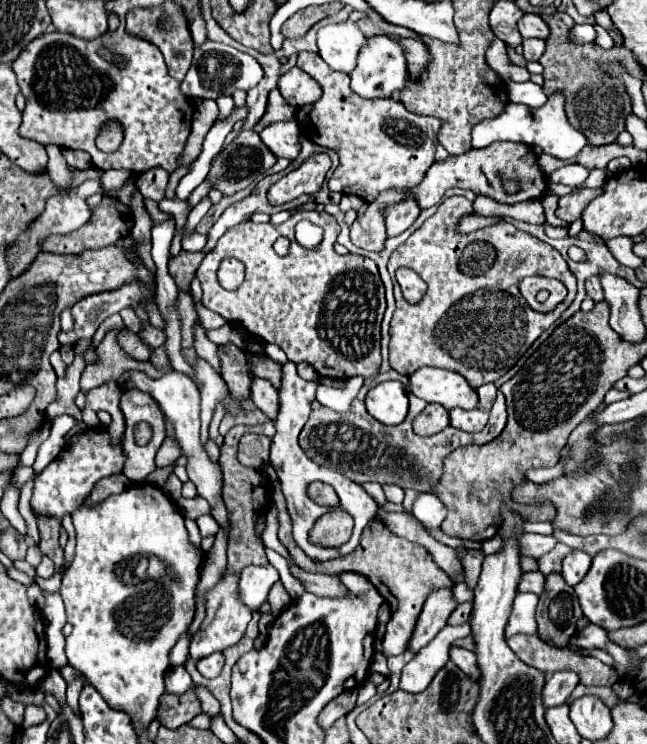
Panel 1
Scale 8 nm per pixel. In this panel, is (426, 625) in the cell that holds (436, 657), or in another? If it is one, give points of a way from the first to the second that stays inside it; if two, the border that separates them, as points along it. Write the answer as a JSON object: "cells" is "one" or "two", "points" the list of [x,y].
{"cells":"two","points":[[412,655],[418,653],[426,645],[429,645],[430,641],[433,641],[434,637],[447,624]]}

